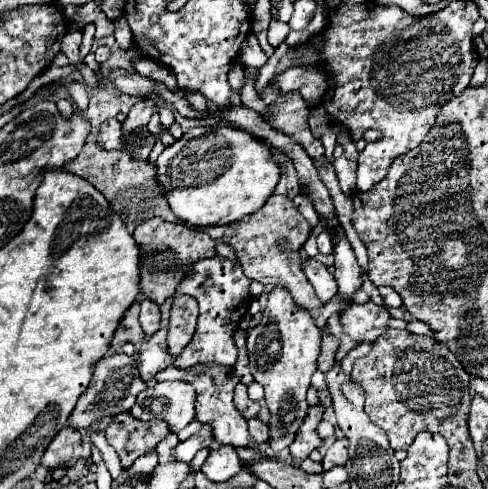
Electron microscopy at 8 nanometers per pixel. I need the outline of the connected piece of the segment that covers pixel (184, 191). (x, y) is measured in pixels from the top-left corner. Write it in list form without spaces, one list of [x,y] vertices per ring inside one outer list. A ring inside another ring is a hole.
[[[195,127],[195,129],[189,129],[179,141],[175,141],[171,147],[165,147],[165,151],[159,155],[157,163],[157,175],[159,175],[159,183],[163,185],[163,189],[167,191],[167,201],[173,209],[173,213],[183,219],[185,223],[191,223],[191,225],[199,225],[199,227],[207,227],[207,225],[229,225],[229,223],[235,223],[239,219],[243,219],[245,215],[251,215],[255,211],[259,211],[259,207],[265,205],[265,201],[271,197],[271,193],[275,191],[277,183],[279,183],[279,175],[281,175],[281,169],[279,169],[279,163],[273,159],[271,151],[259,141],[255,139],[253,135],[249,135],[247,131],[241,131],[241,129],[233,129],[233,127],[217,127],[217,131],[213,129],[205,129],[205,127]],[[213,141],[223,141],[223,147],[217,147]]]

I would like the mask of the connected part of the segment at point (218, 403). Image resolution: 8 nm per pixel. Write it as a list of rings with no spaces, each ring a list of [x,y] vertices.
[[[169,365],[167,369],[159,371],[155,375],[157,381],[187,381],[195,387],[197,391],[197,399],[195,399],[195,413],[197,419],[201,423],[209,423],[213,425],[215,431],[215,439],[223,445],[231,445],[231,447],[249,447],[251,439],[249,439],[249,431],[247,431],[247,421],[241,417],[241,413],[235,409],[233,405],[233,389],[239,383],[239,377],[235,375],[235,371],[231,367],[205,367],[203,373],[193,373],[193,371],[183,371],[177,369],[175,365]]]

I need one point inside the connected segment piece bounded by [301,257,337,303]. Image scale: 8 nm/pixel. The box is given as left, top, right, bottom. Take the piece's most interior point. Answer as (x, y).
(323, 282)

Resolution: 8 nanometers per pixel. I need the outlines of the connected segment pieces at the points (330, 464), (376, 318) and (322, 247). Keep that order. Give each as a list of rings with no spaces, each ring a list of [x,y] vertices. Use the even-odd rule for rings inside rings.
[[[343,437],[343,439],[337,439],[325,453],[325,459],[323,459],[323,467],[325,471],[337,467],[337,465],[343,465],[347,461],[347,445],[349,441]]]
[[[353,303],[345,313],[341,313],[341,325],[343,329],[357,339],[359,343],[369,343],[375,341],[379,335],[387,331],[387,321],[391,315],[387,309],[375,305],[375,303]]]
[[[321,231],[317,235],[317,247],[319,247],[319,253],[323,253],[323,255],[329,255],[333,251],[333,239],[331,239],[329,231]]]

